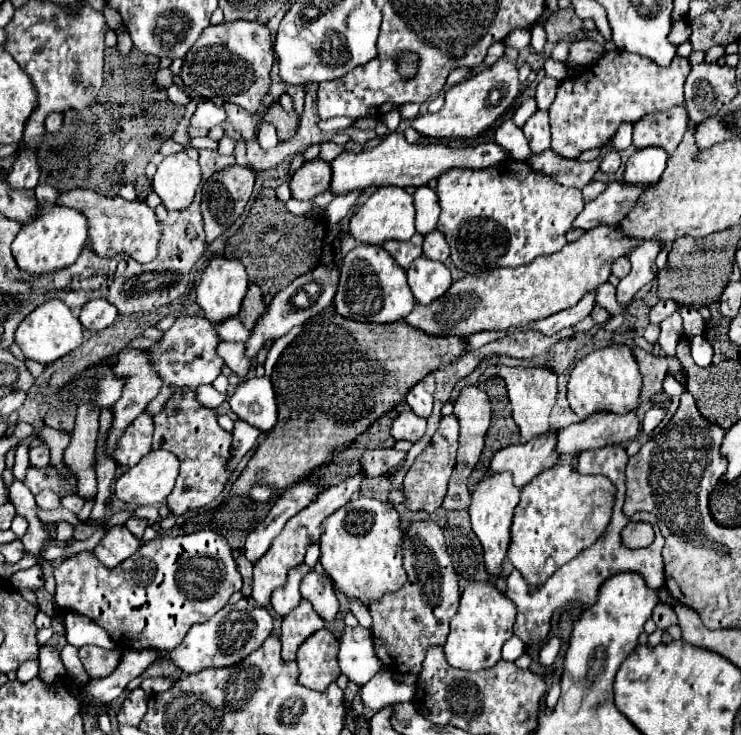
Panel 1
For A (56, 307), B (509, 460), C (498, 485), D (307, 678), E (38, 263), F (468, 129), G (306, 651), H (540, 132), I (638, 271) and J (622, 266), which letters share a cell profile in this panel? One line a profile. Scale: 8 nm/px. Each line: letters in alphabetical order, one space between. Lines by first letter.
A
B
C
D G
E
F
H
I
J

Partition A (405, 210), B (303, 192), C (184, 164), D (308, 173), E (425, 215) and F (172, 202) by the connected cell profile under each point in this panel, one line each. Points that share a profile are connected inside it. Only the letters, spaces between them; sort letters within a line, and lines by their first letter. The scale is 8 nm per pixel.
A
B D
C F
E

